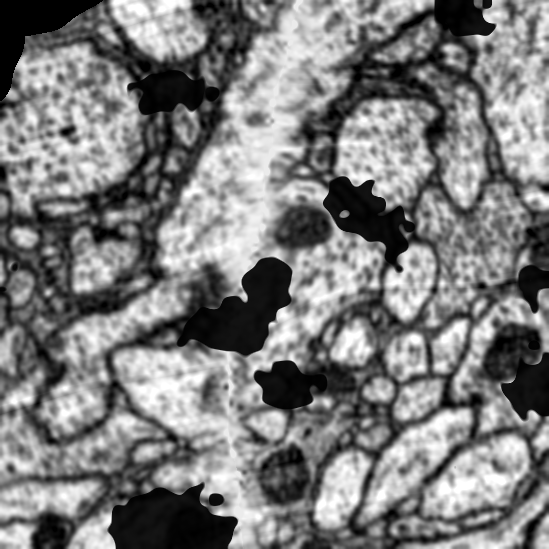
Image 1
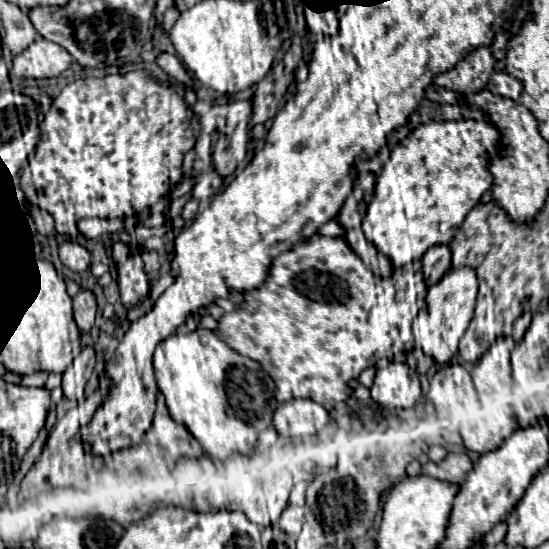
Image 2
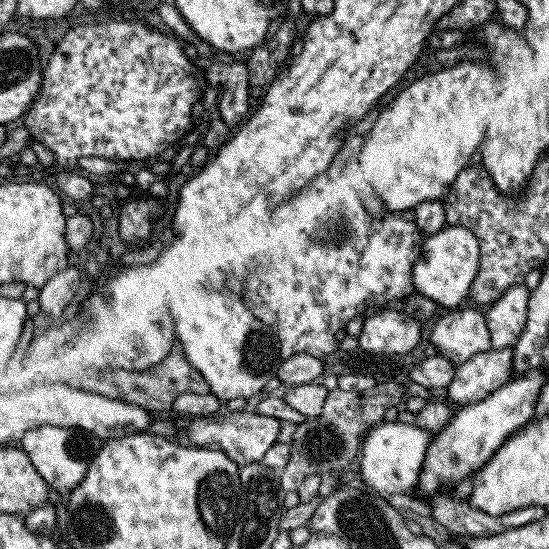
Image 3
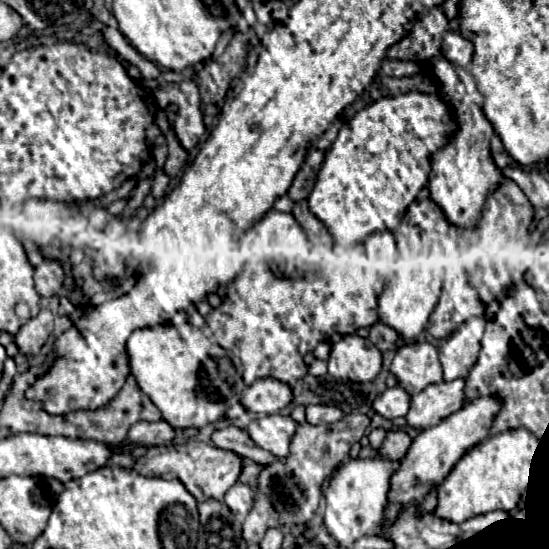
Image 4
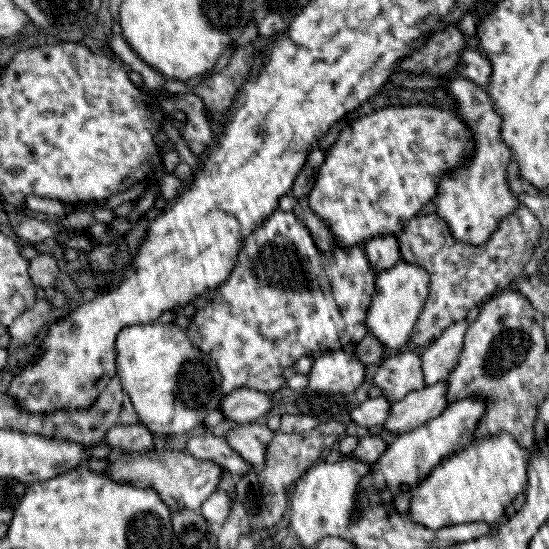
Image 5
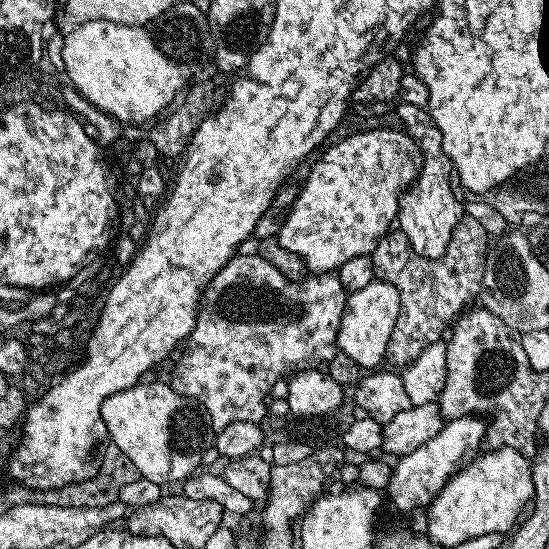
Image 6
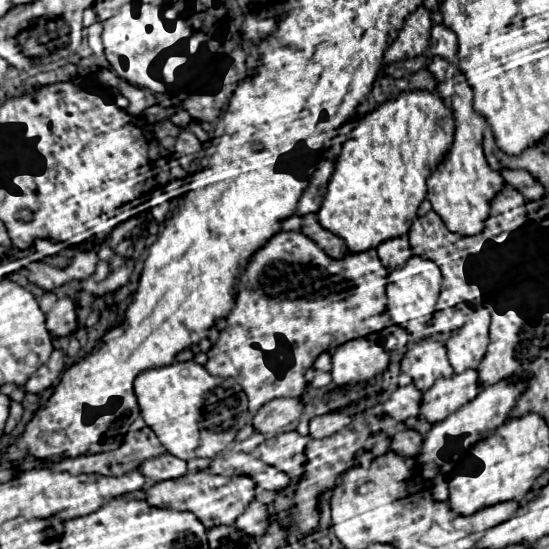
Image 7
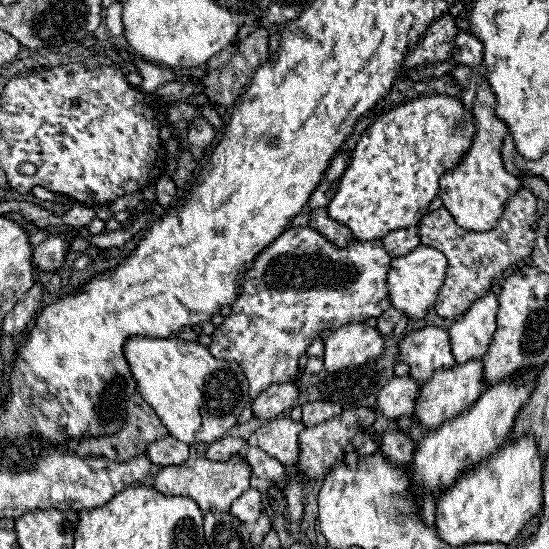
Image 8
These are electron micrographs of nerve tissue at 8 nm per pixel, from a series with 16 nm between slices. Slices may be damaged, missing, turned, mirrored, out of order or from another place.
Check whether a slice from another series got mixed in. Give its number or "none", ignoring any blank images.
none

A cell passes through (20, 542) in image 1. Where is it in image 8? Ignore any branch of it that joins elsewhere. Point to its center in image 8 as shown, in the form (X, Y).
(47, 537)

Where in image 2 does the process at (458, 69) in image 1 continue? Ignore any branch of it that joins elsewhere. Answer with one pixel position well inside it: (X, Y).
(504, 86)

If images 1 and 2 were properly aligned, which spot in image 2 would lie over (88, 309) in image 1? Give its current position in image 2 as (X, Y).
(136, 318)

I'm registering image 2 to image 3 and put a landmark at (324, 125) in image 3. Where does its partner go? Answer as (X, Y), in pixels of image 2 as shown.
(333, 163)

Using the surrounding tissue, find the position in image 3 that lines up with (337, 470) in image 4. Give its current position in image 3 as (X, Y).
(373, 428)

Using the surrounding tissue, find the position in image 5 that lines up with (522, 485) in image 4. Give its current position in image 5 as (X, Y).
(507, 498)

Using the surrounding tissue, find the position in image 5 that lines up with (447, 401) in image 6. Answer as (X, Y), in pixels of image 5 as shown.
(457, 379)

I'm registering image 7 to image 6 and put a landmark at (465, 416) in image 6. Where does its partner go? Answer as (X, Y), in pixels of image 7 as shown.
(498, 384)

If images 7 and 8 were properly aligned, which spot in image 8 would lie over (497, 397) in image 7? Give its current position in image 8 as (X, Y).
(496, 407)

